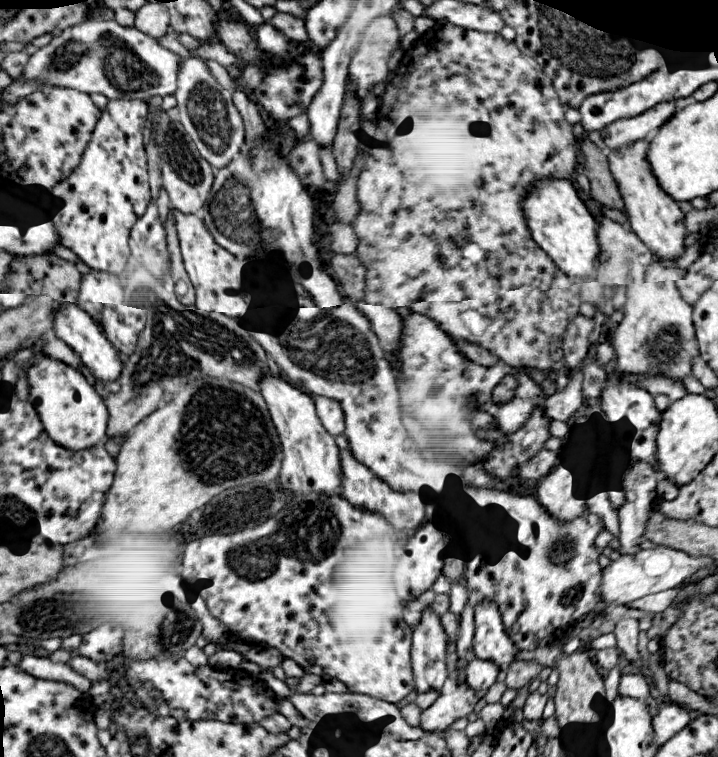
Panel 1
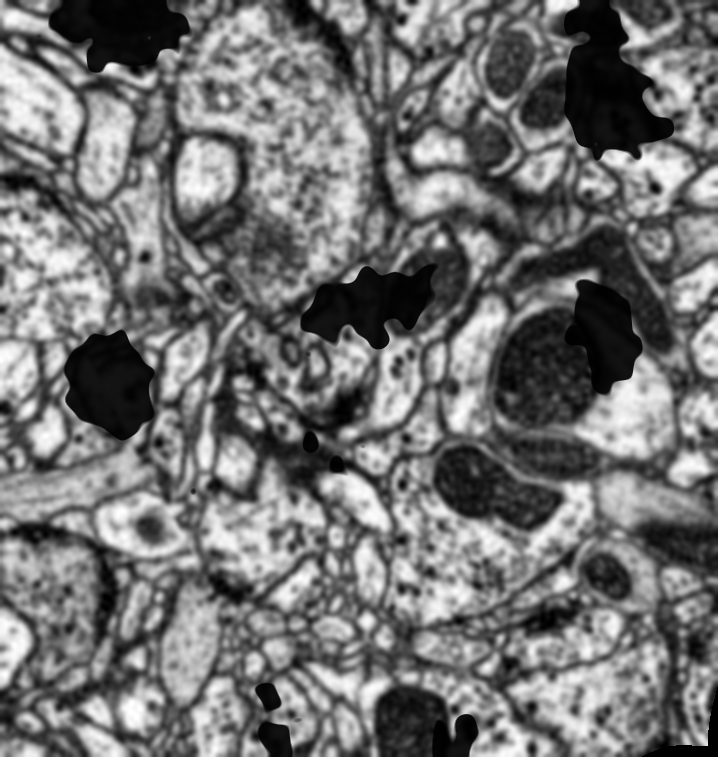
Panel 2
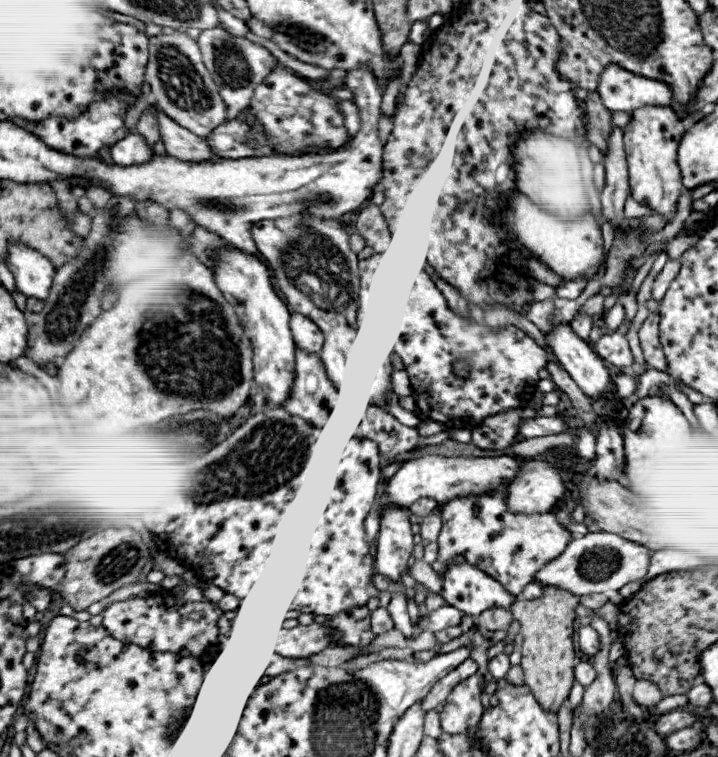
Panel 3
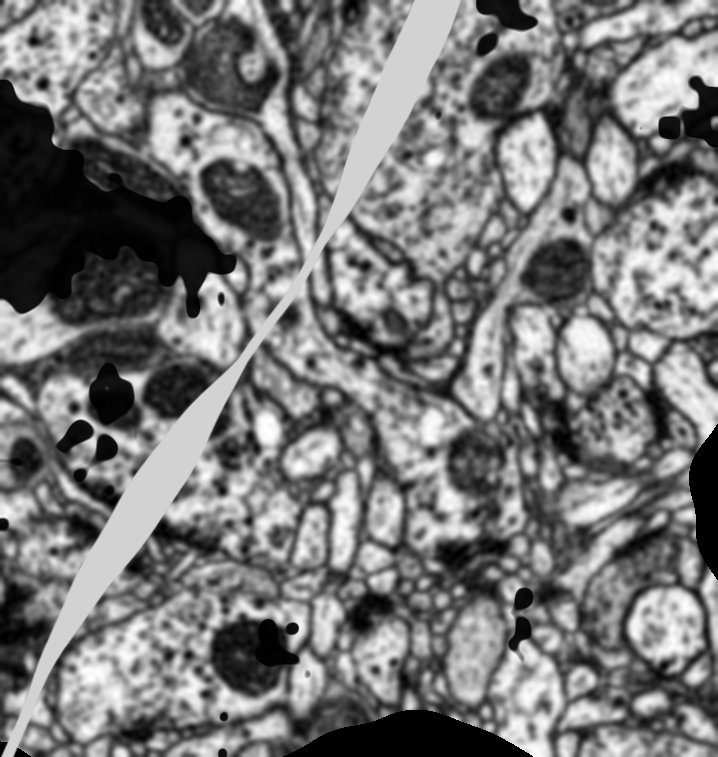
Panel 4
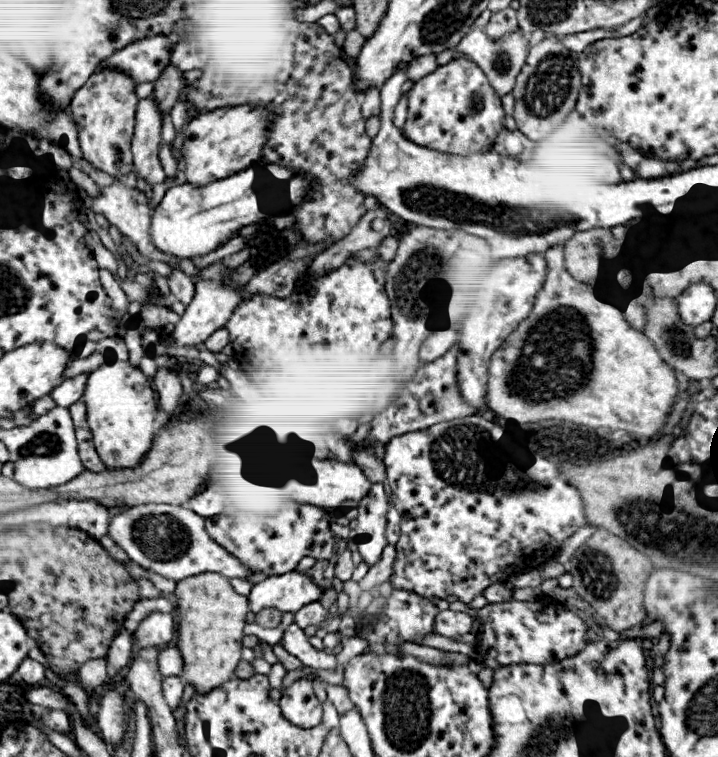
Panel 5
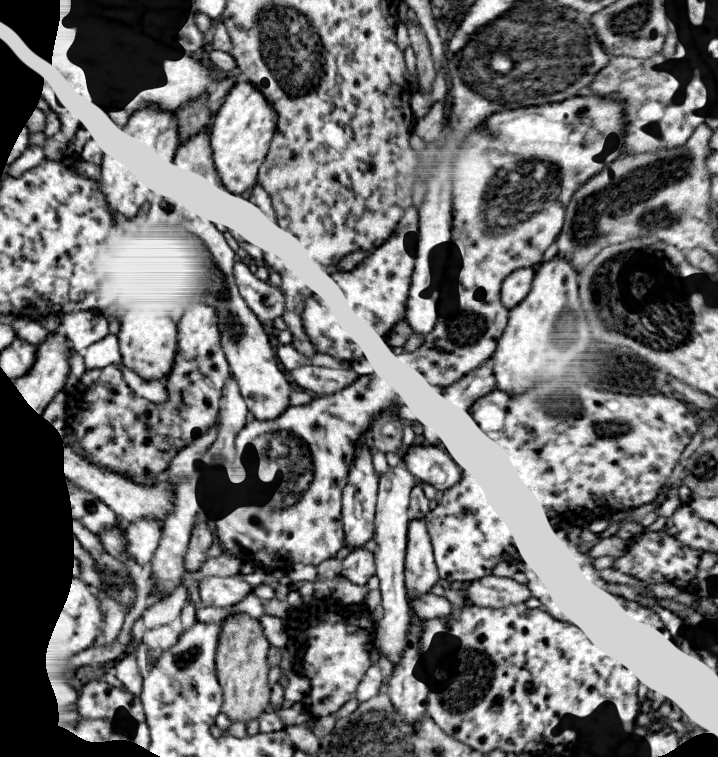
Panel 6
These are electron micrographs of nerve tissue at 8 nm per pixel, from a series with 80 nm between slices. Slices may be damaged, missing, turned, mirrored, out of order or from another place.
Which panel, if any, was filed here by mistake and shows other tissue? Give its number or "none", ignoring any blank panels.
none

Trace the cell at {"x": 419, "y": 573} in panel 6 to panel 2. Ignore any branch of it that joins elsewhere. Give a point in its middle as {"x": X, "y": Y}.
{"x": 370, "y": 572}

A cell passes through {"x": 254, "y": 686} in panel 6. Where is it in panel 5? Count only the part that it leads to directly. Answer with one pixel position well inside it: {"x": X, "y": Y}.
{"x": 213, "y": 616}

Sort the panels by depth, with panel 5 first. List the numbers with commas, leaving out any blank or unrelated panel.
5, 3, 2, 1, 4, 6

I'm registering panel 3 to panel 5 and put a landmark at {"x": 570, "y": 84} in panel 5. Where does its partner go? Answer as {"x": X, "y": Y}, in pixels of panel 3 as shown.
{"x": 158, "y": 72}

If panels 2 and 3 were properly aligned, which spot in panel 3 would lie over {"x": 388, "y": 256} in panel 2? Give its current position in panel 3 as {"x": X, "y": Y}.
{"x": 355, "y": 242}

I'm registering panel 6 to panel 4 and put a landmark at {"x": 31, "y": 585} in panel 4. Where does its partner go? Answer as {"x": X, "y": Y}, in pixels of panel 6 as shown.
{"x": 690, "y": 583}

